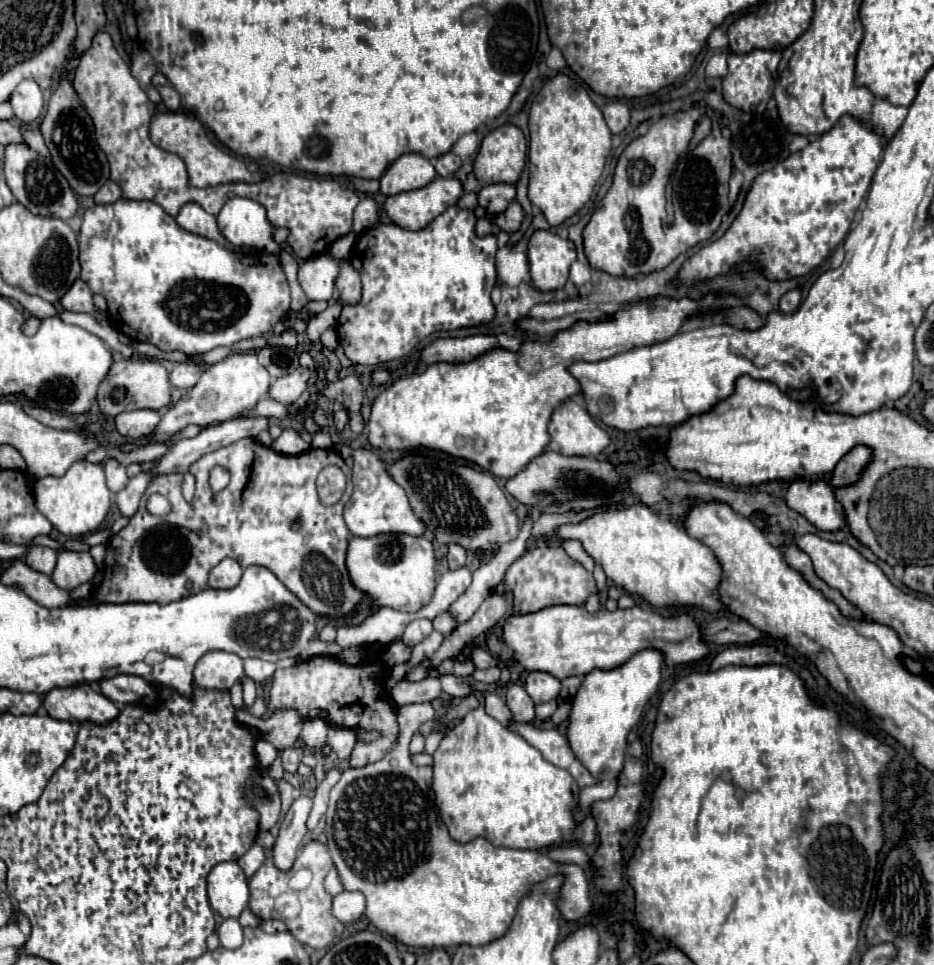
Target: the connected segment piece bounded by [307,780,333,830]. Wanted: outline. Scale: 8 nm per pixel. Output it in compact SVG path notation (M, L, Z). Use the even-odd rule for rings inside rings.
M325 780L317 786L317 794L315 794L315 800L313 800L313 810L307 818L307 830L313 830L319 822L319 818L325 814L327 810L327 802L329 802L329 790L331 790L333 782L331 780Z

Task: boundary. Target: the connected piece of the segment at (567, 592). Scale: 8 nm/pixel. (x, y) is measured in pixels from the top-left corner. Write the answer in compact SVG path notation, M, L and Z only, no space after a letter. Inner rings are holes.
M535 546L509 566L505 574L505 582L499 584L497 590L501 594L512 595L514 614L529 614L555 604L581 606L593 592L597 594L597 584L593 574L587 572L577 560L569 558L561 546L557 548Z

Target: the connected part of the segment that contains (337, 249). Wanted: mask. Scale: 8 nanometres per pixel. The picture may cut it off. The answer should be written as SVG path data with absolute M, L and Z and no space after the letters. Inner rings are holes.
M347 234L345 238L339 238L339 240L333 242L333 246L329 248L329 254L331 254L331 256L337 256L337 258L349 258L355 240L357 240L355 234Z

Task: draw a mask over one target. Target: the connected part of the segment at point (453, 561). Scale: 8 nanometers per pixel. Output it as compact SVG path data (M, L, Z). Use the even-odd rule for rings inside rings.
M449 546L449 554L447 554L449 570L457 570L465 566L465 558L467 558L467 552L461 550L461 546Z

